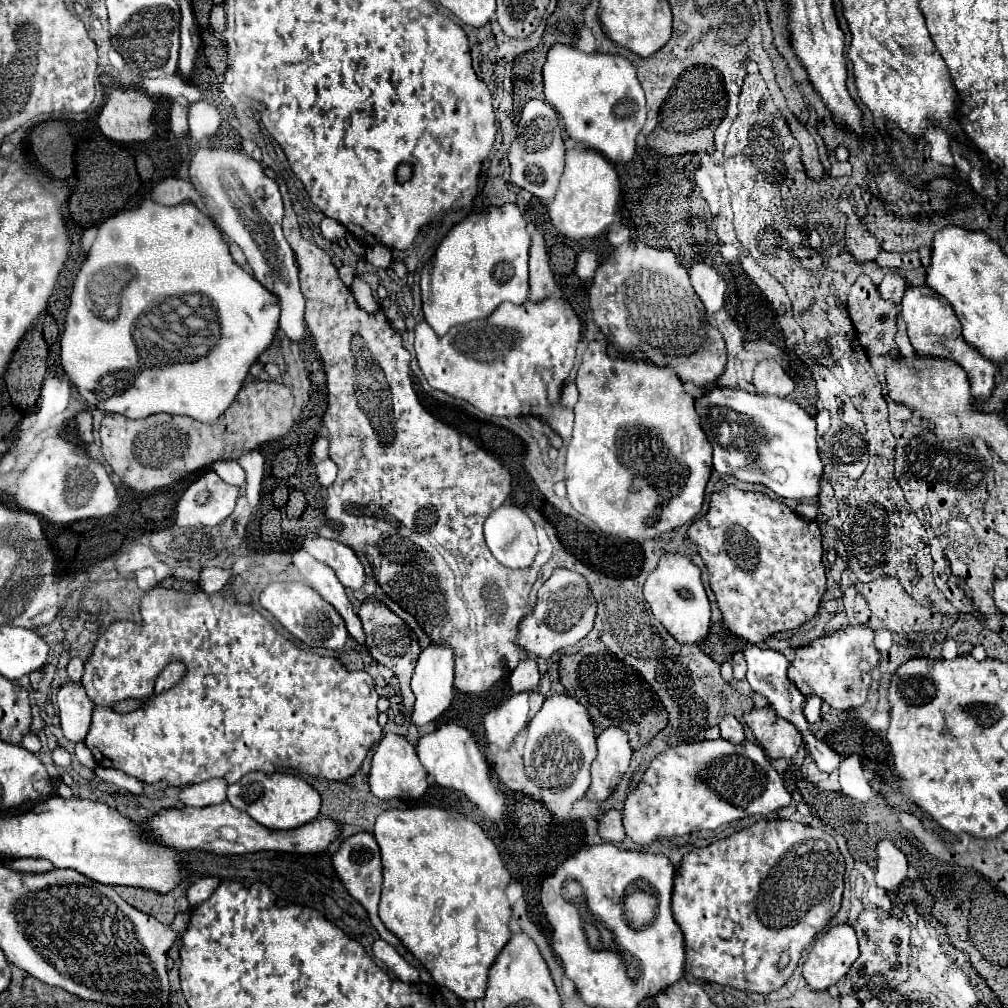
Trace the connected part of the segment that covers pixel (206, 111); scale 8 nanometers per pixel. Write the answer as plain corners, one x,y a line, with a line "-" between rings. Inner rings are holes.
207,102
191,104
191,112
189,112
191,148
197,144
197,140
213,136
219,130
219,124
221,124
221,114
213,104

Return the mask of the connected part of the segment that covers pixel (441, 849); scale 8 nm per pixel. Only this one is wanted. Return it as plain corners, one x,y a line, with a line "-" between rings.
435,806
385,810
377,816
373,834
381,848
383,868
379,902
381,922
431,972
439,986
451,988
461,1000
483,998
489,968
511,934
511,908
505,900
505,888
511,882
511,874
495,844
485,836
481,826
463,814

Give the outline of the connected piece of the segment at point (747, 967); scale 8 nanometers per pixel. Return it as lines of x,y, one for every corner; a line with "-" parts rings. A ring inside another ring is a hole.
759,820
755,824
751,824
749,828
743,828
735,834
731,834
725,840
719,840
711,846
705,848
695,848
689,854
683,856
681,864
676,869
675,884
673,884
673,898
671,898
671,908
673,908
673,918
679,924
683,936
685,936
685,972
693,978
705,980
705,982
717,982
721,986
731,986
735,990
745,990
745,992
759,992
759,994
771,994
775,990
779,990
781,986
787,984
787,980
791,978
793,970
799,964
799,958
803,954
803,950
813,942
813,938
827,926
827,922
837,914
839,904
841,904
841,894
843,894
843,870
845,870
845,862
843,856
833,840
831,834
819,830
819,828
811,828
799,822
791,822
791,820
-
783,952
789,952
789,968
785,968
783,972
777,970
777,962
781,958

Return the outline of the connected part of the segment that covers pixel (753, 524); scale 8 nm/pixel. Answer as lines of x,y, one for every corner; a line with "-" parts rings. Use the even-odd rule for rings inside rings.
735,486
711,494
709,506
709,512
689,526
687,538
697,546
709,570
723,626
733,636
759,644
775,632
793,630
811,620
825,594
817,522
803,520
789,506
763,492
743,492

